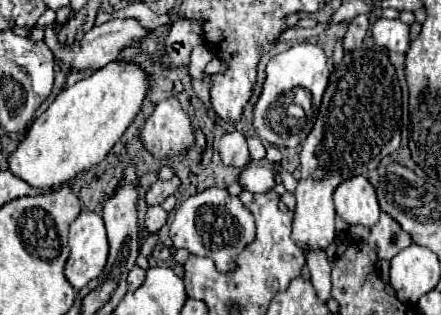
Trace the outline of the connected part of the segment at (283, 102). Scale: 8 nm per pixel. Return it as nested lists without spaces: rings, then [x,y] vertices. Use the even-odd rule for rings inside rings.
[[[298,43],[288,51],[274,55],[266,67],[266,81],[262,95],[254,107],[256,133],[276,147],[298,147],[312,131],[314,117],[322,101],[322,93],[328,85],[328,75],[330,75],[328,57],[320,45]],[[290,105],[300,105],[306,117],[304,119],[290,117],[288,115]]]

